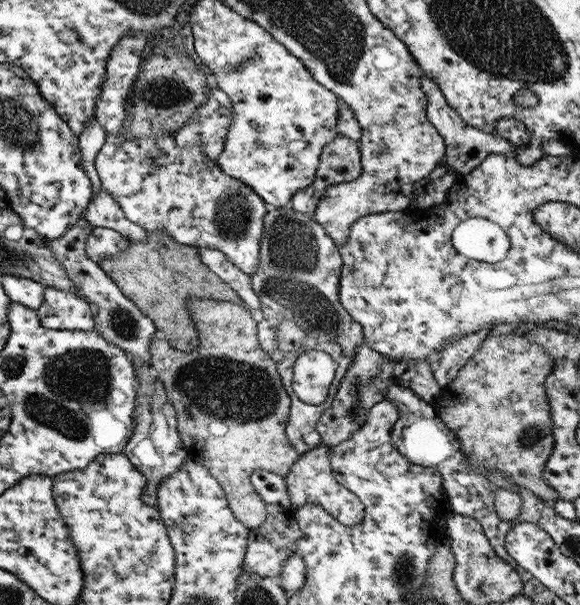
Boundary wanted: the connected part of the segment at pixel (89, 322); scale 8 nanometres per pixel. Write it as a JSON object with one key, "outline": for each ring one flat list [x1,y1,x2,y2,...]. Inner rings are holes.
{"outline":[[48,286,44,296,43,306,37,310,44,328,91,331,95,327,94,305,84,295]]}

